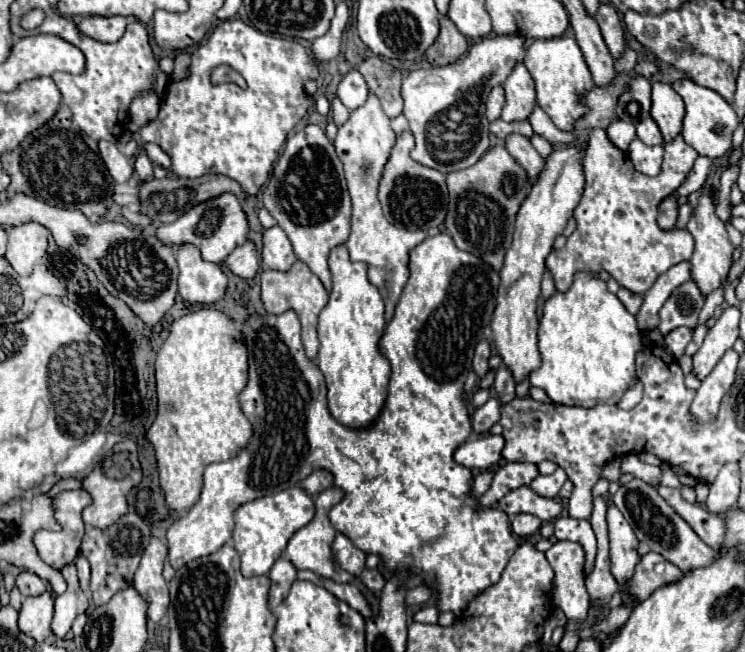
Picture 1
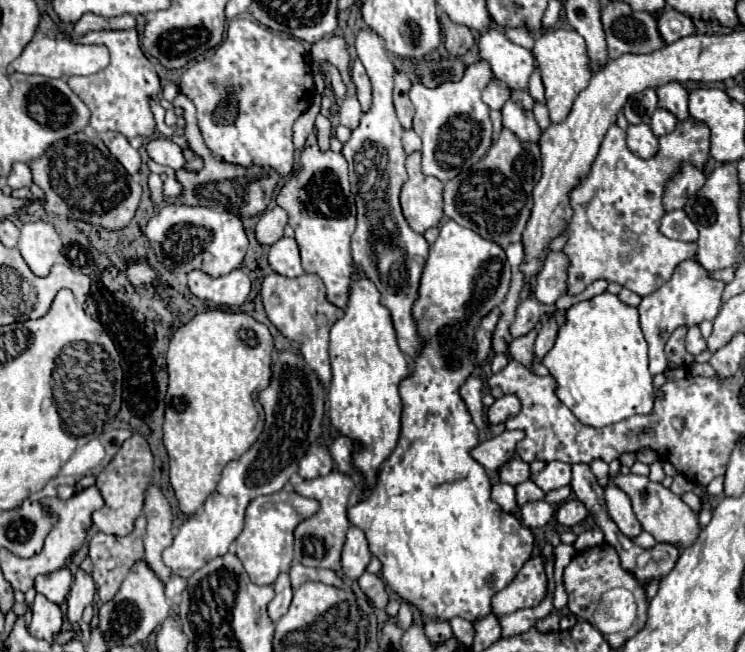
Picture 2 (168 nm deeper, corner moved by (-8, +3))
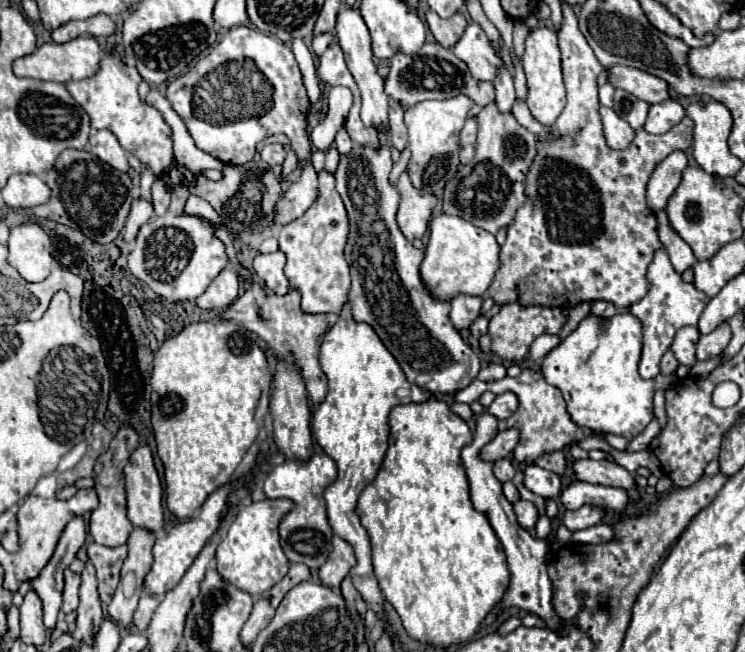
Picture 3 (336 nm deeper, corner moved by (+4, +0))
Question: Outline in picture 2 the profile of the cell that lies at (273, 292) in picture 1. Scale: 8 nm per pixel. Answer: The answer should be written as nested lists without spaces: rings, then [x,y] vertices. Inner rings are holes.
[[[270,273],[268,277],[264,277],[260,293],[262,293],[262,303],[270,323],[286,339],[294,341],[300,347],[300,355],[306,361],[306,365],[310,365],[320,377],[320,381],[328,385],[332,379],[330,361],[328,361],[328,333],[332,325],[344,315],[344,311],[326,299],[324,283],[320,281],[320,277],[304,273],[302,277],[288,279],[278,273]]]

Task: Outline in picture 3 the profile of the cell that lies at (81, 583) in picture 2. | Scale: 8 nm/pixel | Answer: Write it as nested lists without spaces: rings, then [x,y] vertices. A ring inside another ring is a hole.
[[[70,568],[64,570],[64,600],[62,600],[62,614],[70,614],[78,608],[78,590],[80,590],[80,576],[74,574]]]

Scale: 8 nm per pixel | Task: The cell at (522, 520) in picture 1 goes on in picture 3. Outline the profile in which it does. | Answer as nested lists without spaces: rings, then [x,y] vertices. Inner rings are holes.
[[[518,500],[518,502],[514,504],[514,514],[516,514],[516,518],[518,518],[518,524],[520,524],[524,530],[534,530],[536,520],[538,520],[538,508],[534,506],[534,502]]]

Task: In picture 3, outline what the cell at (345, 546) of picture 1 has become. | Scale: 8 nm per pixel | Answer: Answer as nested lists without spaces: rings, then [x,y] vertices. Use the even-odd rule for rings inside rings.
[[[334,536],[332,546],[334,550],[330,552],[326,564],[320,568],[320,580],[330,588],[338,588],[344,576],[356,564],[356,556],[354,556],[354,548],[340,536]]]

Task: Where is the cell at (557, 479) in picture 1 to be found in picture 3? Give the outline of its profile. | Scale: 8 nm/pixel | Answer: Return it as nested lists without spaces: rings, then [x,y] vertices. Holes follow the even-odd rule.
[[[530,464],[524,470],[524,486],[542,498],[558,498],[560,496],[560,478],[554,472],[548,472],[546,468],[540,468],[536,464]]]

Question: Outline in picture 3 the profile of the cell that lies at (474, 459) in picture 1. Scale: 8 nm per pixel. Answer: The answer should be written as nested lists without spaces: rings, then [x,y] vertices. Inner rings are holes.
[[[510,428],[510,430],[504,430],[504,432],[498,432],[482,450],[480,450],[480,458],[482,460],[488,460],[488,462],[494,462],[494,460],[500,460],[500,458],[508,458],[512,454],[512,450],[516,448],[518,444],[518,430],[516,428]]]

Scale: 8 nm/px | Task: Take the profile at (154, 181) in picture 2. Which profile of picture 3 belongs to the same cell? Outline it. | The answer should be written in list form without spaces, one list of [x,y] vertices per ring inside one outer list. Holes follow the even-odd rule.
[[[134,198],[130,216],[128,216],[128,222],[126,222],[126,228],[124,228],[124,230],[126,230],[126,232],[124,232],[126,242],[134,242],[140,226],[146,224],[152,216],[154,216],[152,204],[150,204],[148,200],[144,200],[144,198]]]

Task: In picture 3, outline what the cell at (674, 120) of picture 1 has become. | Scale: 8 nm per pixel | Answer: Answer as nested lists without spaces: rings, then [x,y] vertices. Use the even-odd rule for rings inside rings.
[[[612,66],[610,68],[610,84],[616,88],[624,88],[626,92],[634,94],[636,98],[648,102],[648,104],[662,104],[670,100],[668,96],[668,84],[652,76],[648,72],[642,72],[638,68],[628,68],[628,66]]]

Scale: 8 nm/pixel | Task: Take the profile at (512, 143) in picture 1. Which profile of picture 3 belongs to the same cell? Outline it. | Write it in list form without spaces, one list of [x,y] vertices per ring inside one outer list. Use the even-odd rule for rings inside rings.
[[[506,66],[500,68],[500,74],[496,76],[494,86],[496,86],[496,106],[498,106],[498,110],[502,114],[512,114],[516,94],[514,94],[514,80],[508,74]]]

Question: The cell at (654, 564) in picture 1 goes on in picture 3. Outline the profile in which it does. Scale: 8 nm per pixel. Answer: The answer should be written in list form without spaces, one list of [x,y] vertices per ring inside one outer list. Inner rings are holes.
[[[552,452],[552,454],[548,454],[548,456],[542,456],[536,464],[542,466],[542,468],[546,468],[546,470],[552,470],[552,472],[558,474],[560,478],[566,474],[566,468],[568,468],[568,462],[566,462],[564,452]]]

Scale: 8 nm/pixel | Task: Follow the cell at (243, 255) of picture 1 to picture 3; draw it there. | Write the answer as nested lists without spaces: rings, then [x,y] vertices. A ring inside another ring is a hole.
[[[306,162],[302,166],[302,176],[282,194],[282,198],[274,206],[276,226],[284,226],[302,216],[310,208],[314,198],[316,198],[316,170],[312,162]]]

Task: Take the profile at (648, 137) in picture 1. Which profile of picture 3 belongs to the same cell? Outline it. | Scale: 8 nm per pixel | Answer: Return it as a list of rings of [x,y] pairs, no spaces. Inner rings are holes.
[[[668,100],[664,104],[654,104],[650,106],[644,130],[648,134],[664,134],[670,126],[678,124],[682,118],[684,118],[684,108],[678,102]]]

